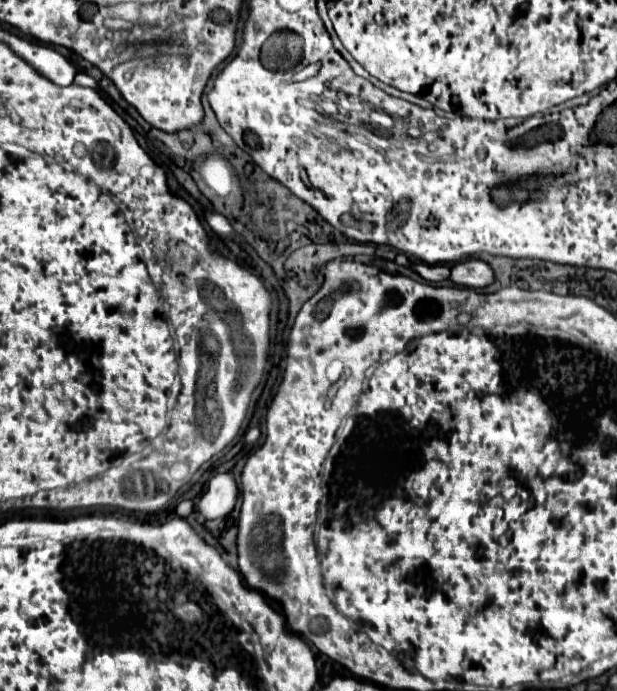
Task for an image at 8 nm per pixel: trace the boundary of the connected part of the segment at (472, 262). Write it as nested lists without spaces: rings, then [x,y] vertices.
[[[468,259],[452,267],[450,279],[462,287],[486,287],[494,281],[494,273],[488,263],[480,259]]]

